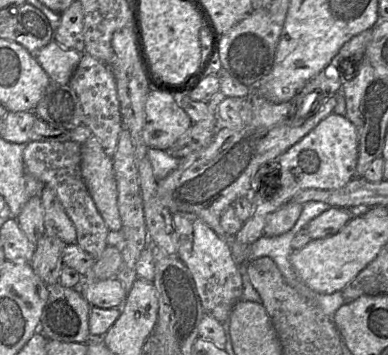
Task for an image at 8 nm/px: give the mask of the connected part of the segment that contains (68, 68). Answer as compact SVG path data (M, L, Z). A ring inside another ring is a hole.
M54 39L35 54L51 81L63 85L69 84L81 57L82 53L65 48Z

